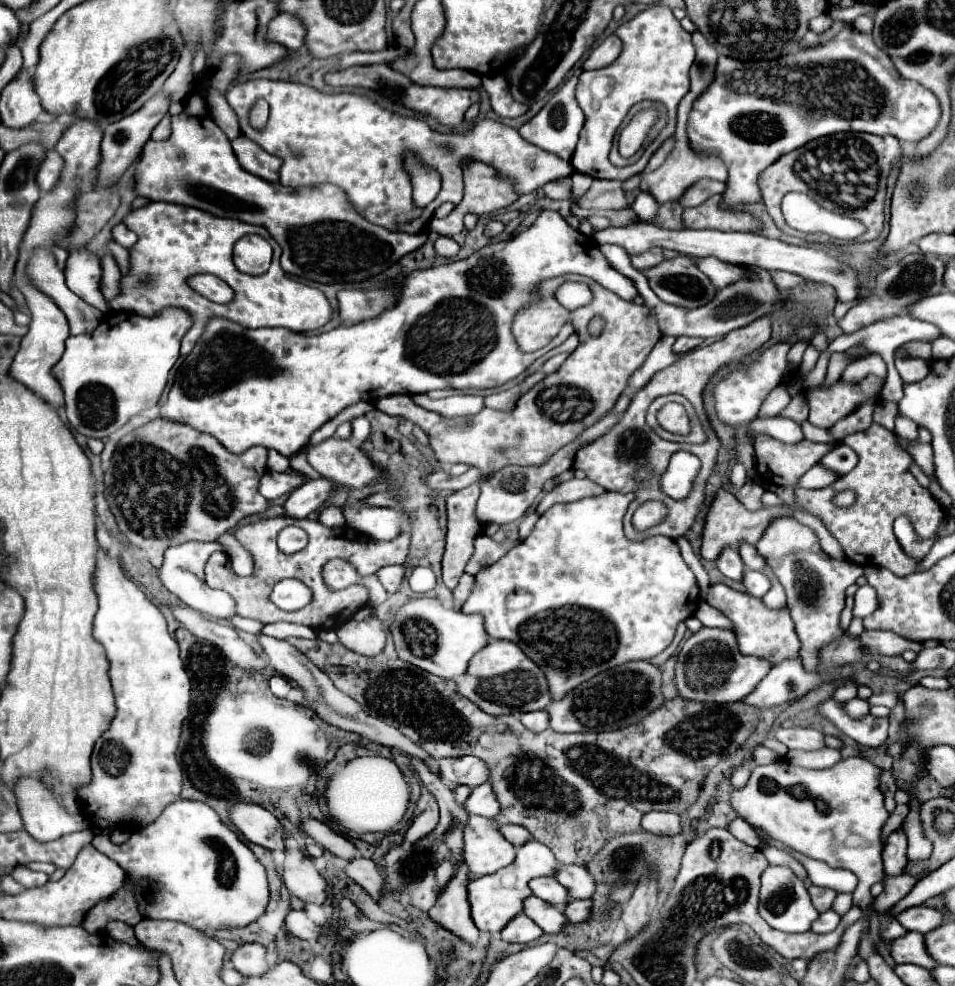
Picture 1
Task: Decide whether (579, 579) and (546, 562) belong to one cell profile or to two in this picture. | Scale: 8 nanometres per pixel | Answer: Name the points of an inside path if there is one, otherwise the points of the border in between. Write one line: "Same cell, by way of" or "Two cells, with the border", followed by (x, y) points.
Same cell, by way of (546, 561)

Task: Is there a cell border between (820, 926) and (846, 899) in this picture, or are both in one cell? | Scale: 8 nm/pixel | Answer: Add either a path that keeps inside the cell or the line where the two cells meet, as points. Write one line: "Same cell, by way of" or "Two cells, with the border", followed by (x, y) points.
Two cells, with the border (832, 909), (835, 912), (837, 912), (837, 914), (839, 914), (839, 916), (841, 917)

